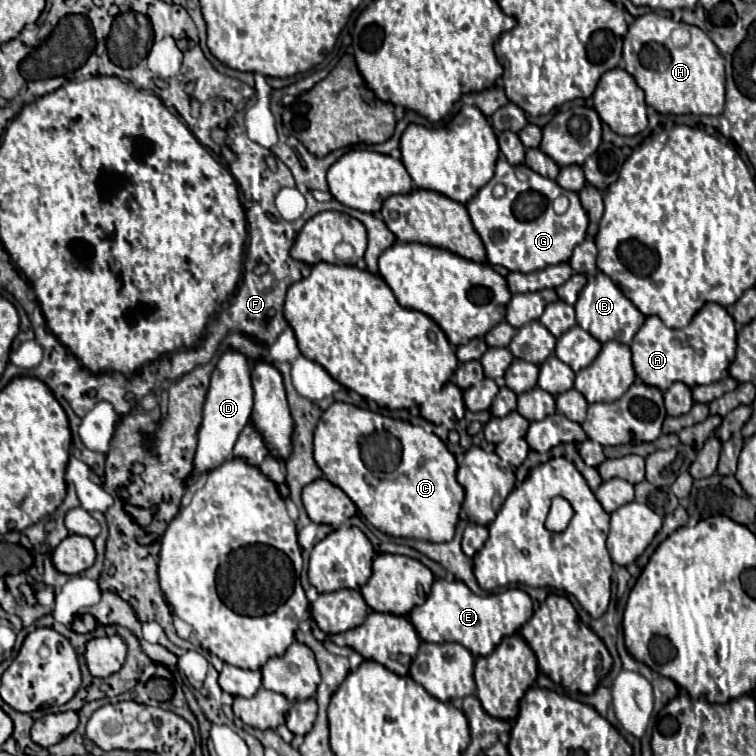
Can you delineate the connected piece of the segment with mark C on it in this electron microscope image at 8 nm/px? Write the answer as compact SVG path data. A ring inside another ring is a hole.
M334 402L322 416L314 430L314 460L324 472L324 478L330 480L334 486L342 488L348 498L356 504L360 514L376 526L380 532L396 536L396 538L418 538L428 542L450 542L454 538L458 514L464 500L464 490L456 482L456 470L458 464L454 460L454 454L446 448L446 444L434 434L426 432L422 426L414 426L410 422L394 420L382 416L378 426L388 430L392 436L396 436L402 444L402 462L394 472L370 472L362 462L359 440L370 432L374 432L374 412L362 410L358 406L346 404L346 402Z

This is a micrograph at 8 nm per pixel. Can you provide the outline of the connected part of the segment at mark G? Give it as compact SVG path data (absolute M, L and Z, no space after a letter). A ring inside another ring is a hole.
M504 156L498 158L492 180L476 192L466 208L474 230L484 242L488 262L504 266L510 272L534 272L556 262L568 262L574 246L586 238L588 214L582 208L578 194L560 188L554 180L540 176L526 164L512 166ZM518 174L524 174L526 178L520 180ZM558 196L570 200L570 206L562 216L556 216L552 210L552 202Z

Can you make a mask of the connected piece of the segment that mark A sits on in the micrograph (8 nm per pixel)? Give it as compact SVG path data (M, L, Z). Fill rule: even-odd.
M716 302L704 304L688 328L666 328L658 316L648 316L634 336L630 350L636 376L644 384L656 386L660 390L666 390L674 382L684 382L690 388L698 384L712 384L722 378L722 372L736 356L734 318Z

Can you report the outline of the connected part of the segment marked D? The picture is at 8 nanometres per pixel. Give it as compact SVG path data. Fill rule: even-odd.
M228 348L212 372L212 382L210 382L210 390L208 390L206 404L202 410L202 426L200 426L198 448L196 448L196 458L194 458L196 470L192 474L192 478L188 480L188 484L192 484L200 472L212 470L212 468L220 466L220 462L224 462L224 458L232 456L234 444L240 436L240 430L250 420L250 414L252 414L250 362L242 352Z

